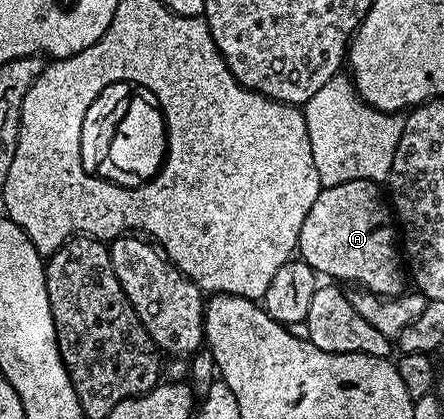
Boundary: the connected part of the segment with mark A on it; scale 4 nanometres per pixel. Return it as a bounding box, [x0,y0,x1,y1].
[297,180,408,298]

